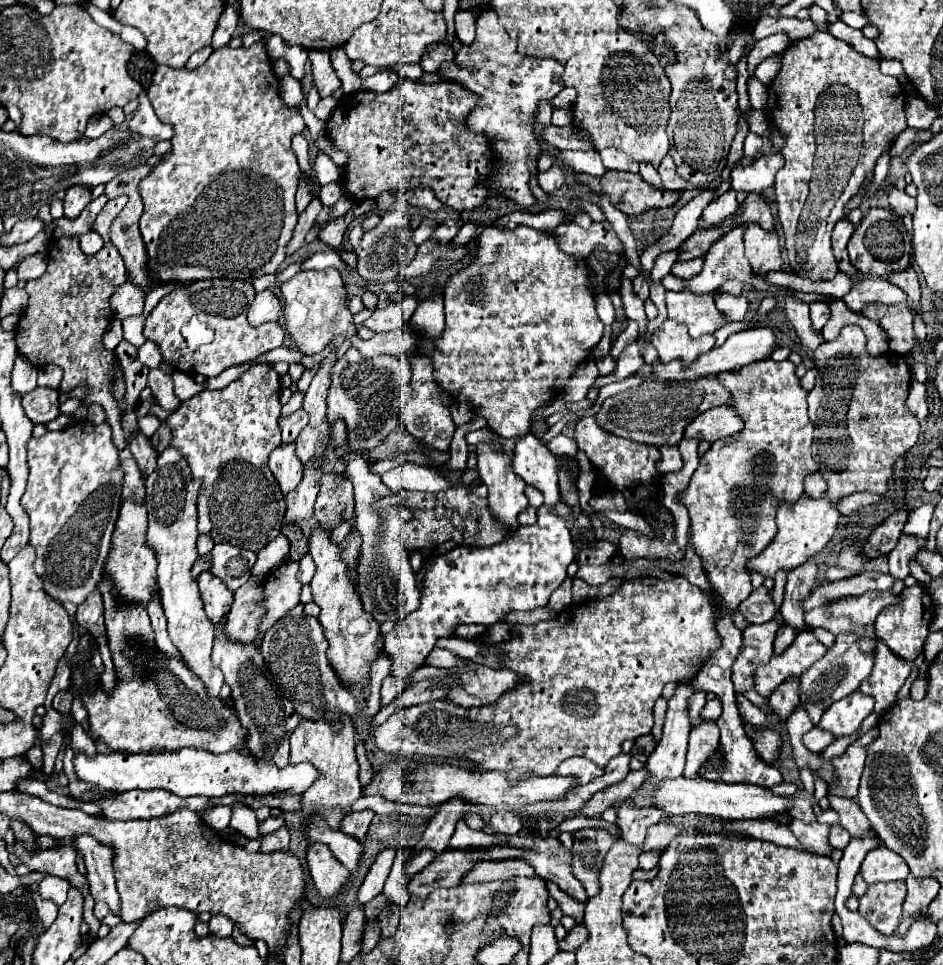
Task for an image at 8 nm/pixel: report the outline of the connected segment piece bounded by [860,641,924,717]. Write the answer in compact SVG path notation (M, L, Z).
M878 641L878 649L874 655L874 667L872 673L866 681L862 681L860 691L864 695L874 697L876 705L874 705L874 713L880 717L884 711L888 711L898 697L900 687L904 685L904 681L910 675L910 669L914 665L922 665L924 655L921 653L914 661L902 661L896 659L894 653L890 653L886 649L886 645L882 641Z

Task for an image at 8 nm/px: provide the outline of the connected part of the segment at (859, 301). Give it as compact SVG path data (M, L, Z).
M852 277L852 289L842 297L848 309L862 313L870 303L898 305L906 301L906 293L886 277Z

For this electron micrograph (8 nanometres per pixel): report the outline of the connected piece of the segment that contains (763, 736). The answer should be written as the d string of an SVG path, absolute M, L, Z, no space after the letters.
M746 725L746 731L752 737L752 743L758 751L758 755L762 757L762 761L766 763L774 763L778 759L778 749L780 749L780 735L776 731L754 731L752 725Z

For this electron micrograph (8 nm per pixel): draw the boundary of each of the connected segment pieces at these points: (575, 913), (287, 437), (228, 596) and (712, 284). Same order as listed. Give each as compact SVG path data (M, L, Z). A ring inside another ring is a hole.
M550 881L550 883L546 883L546 887L548 887L550 897L554 897L554 899L558 901L558 907L562 909L562 913L564 913L564 915L572 917L576 923L582 923L582 921L584 921L584 905L582 905L582 903L574 901L570 895L562 893L562 891L552 883L552 881Z
M296 411L284 419L280 419L280 429L282 429L282 443L292 443L296 441L302 427L308 424L309 417L305 411Z
M210 571L200 573L196 581L200 585L200 595L202 595L202 601L204 601L206 615L210 617L212 623L218 623L228 613L234 593Z
M744 227L734 229L734 233L726 233L722 241L716 241L710 247L710 253L704 255L704 269L684 281L684 291L694 295L710 295L724 281L738 279L744 285L754 287L754 271L744 257Z

